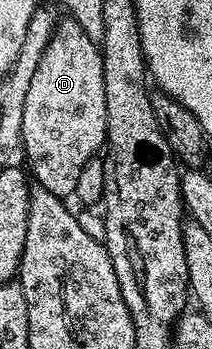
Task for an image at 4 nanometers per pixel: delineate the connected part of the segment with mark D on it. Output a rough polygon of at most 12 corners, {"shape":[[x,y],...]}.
{"shape":[[57,23],[24,100],[33,181],[63,200],[107,145],[102,51]]}

